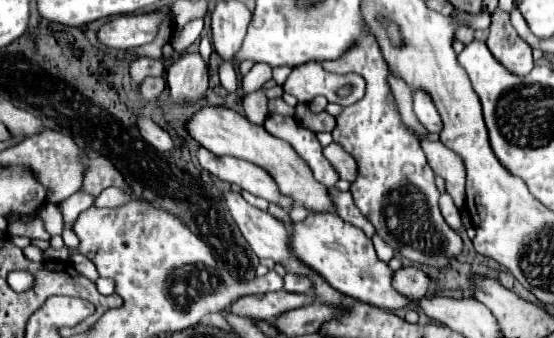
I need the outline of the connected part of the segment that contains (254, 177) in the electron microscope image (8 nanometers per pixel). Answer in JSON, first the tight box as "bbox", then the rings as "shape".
{"bbox":[197,148,293,210],"shape":[[[205,148],[197,150],[197,162],[203,170],[211,172],[219,180],[237,184],[239,188],[243,188],[259,198],[265,198],[267,202],[273,202],[285,210],[293,208],[293,200],[289,200],[289,196],[281,194],[273,176],[269,176],[269,172],[265,172],[257,164],[251,164],[251,162],[245,162],[239,158],[231,158],[231,156],[217,158],[215,154],[211,154]]]}

